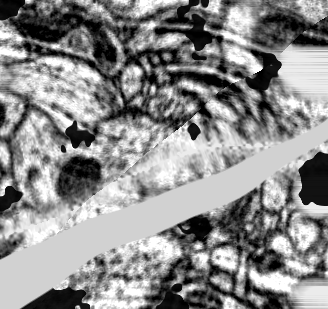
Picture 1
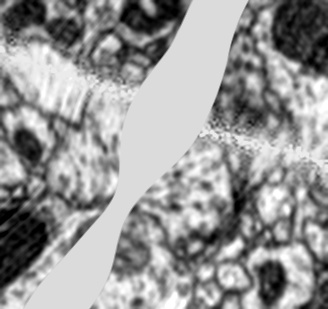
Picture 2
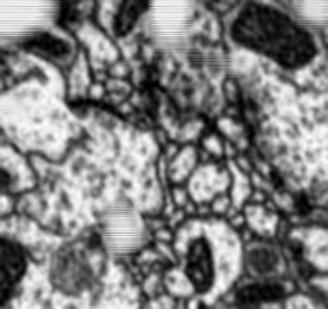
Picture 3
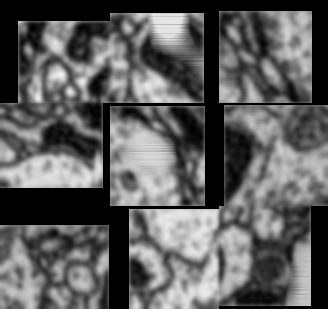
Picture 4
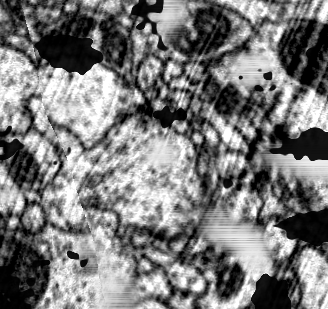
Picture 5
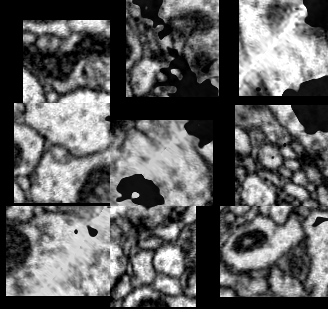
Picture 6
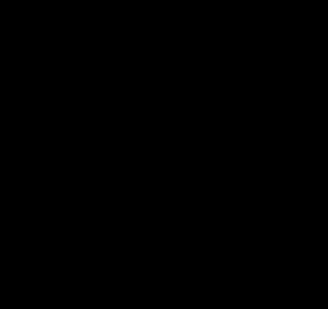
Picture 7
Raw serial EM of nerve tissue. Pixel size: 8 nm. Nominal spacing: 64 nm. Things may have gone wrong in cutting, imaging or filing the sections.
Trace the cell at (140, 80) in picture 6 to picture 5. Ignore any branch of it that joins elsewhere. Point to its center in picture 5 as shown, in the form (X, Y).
(153, 68)

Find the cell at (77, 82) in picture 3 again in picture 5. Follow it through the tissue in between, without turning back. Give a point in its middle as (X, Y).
(194, 30)

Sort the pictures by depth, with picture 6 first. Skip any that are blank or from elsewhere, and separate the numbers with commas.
6, 1, 5, 2, 4, 3

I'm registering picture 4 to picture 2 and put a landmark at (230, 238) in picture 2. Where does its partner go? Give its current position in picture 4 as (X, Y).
(84, 240)

